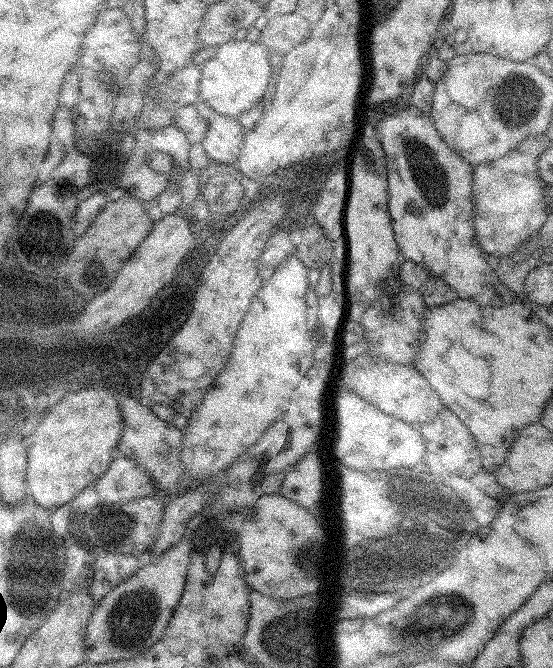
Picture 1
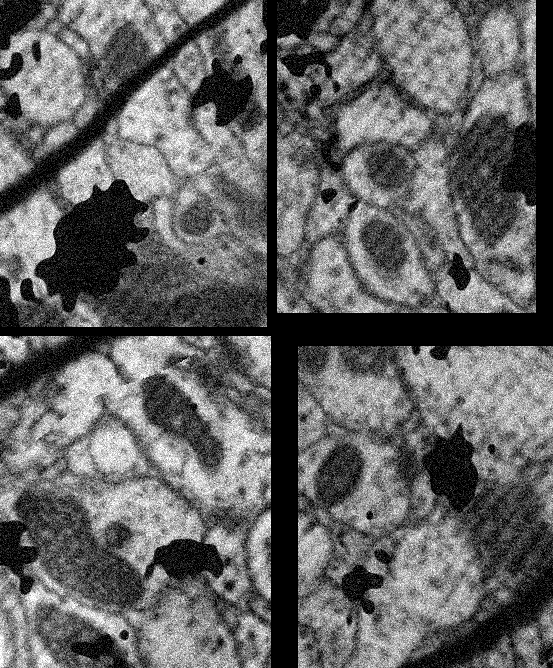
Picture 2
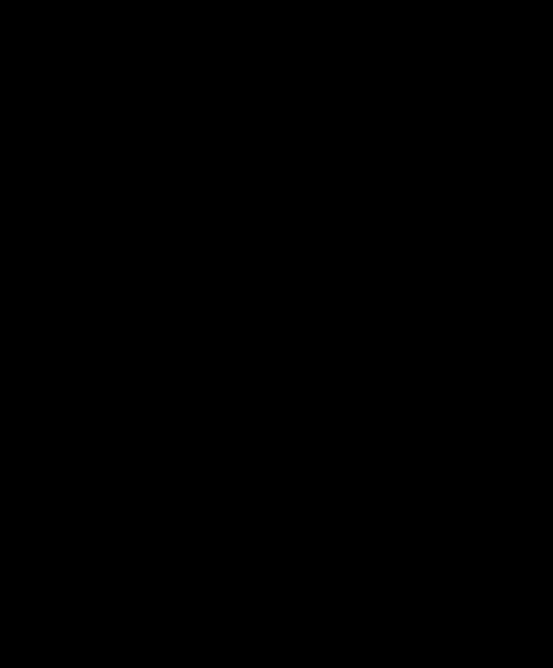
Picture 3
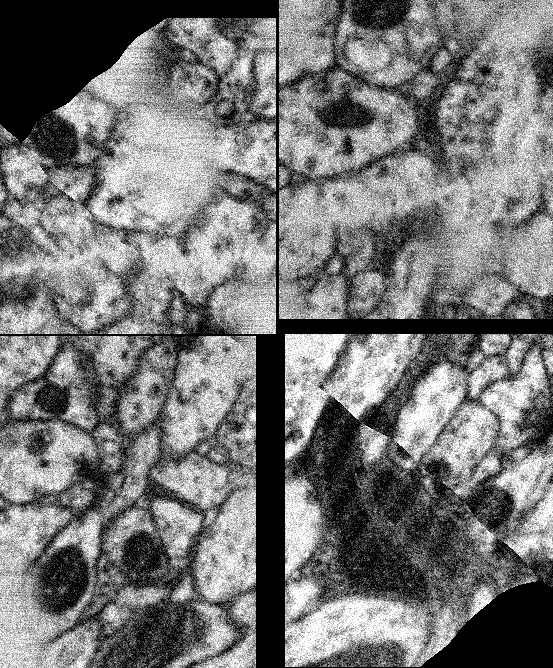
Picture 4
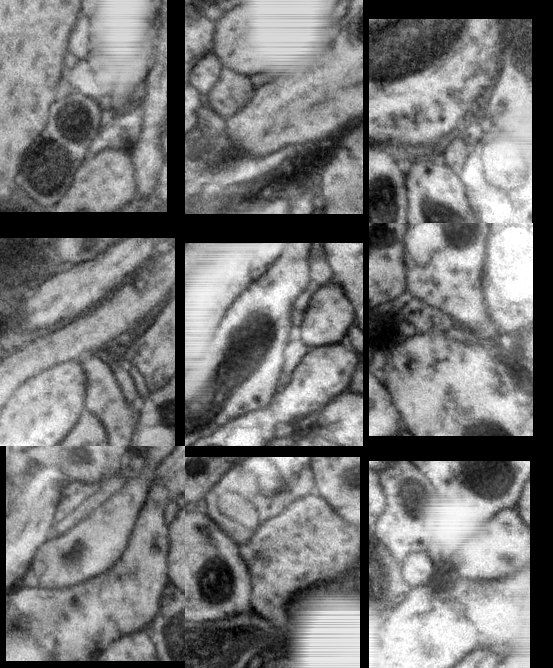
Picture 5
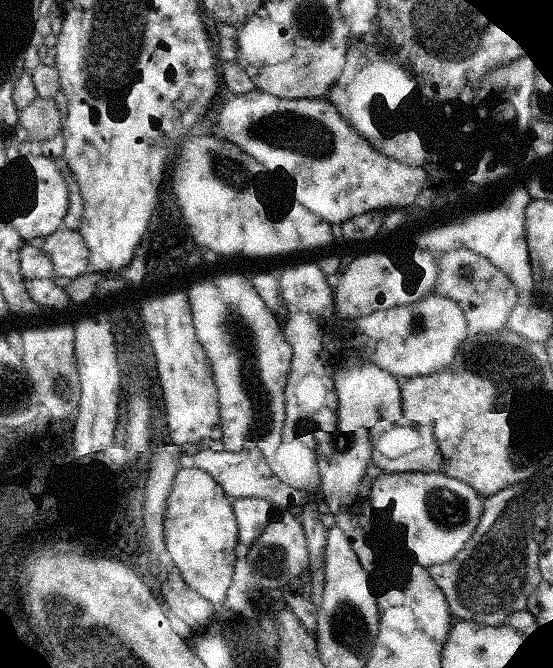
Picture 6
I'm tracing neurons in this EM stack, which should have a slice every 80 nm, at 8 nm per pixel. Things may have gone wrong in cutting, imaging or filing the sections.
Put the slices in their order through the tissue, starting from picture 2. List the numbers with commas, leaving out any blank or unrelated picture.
2, 4, 1, 6, 5

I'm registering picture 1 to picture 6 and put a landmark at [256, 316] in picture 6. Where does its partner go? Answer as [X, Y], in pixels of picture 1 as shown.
[291, 353]

